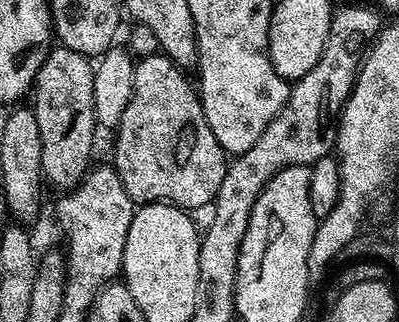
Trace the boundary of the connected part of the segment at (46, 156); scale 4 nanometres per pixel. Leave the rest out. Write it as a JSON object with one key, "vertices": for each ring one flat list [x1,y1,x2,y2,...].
{"vertices":[[55,46,50,51,43,57,33,85,37,130,41,130,41,166,50,187,52,184,58,190,70,190,93,164,91,151,95,148,97,131,93,100,95,69,92,61,76,50]]}

